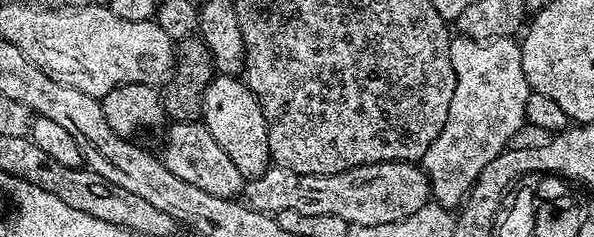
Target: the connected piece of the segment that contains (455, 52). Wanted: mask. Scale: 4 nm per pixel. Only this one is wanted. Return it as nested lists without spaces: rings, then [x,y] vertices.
[[[512,37],[487,41],[453,38],[450,65],[454,65],[456,78],[454,101],[450,101],[442,133],[426,149],[422,170],[429,181],[431,198],[441,207],[456,209],[463,204],[478,173],[506,150],[510,137],[524,126],[530,88],[526,73],[522,73],[520,43]]]

